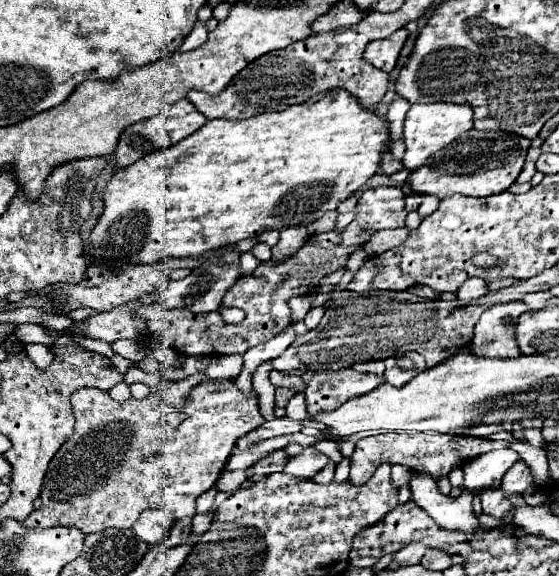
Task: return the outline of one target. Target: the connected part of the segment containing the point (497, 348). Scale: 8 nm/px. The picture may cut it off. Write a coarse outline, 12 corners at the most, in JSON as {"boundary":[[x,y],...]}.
{"boundary":[[524,301],[482,313],[470,343],[476,355],[518,357],[516,319]]}

